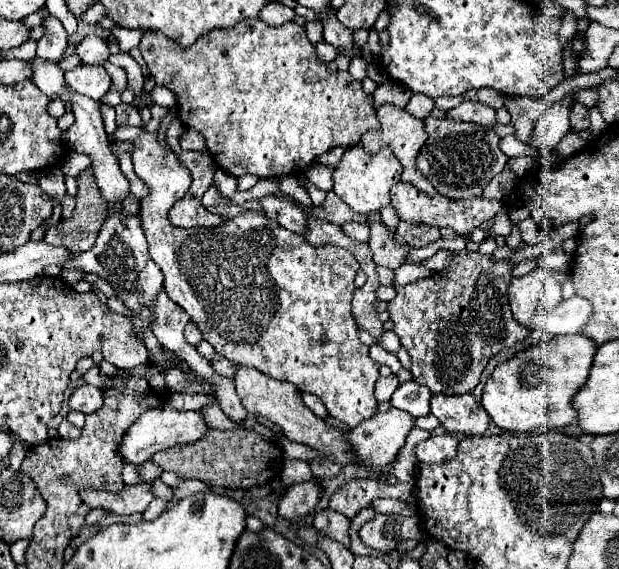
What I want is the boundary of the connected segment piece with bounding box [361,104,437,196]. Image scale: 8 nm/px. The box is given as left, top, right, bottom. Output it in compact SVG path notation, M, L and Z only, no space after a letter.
M383 104L377 108L377 120L379 120L379 128L377 130L369 130L363 134L363 140L361 140L361 146L367 150L367 152L377 152L379 148L383 148L385 144L391 146L395 158L401 162L403 166L403 182L413 182L421 192L425 192L427 196L437 196L437 190L417 172L415 168L415 158L417 158L417 152L419 148L425 144L427 140L427 132L425 132L425 126L423 126L423 120L411 116L407 110L403 108L397 108L393 104Z

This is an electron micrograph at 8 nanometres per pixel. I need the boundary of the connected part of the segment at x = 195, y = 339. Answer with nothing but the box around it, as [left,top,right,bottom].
[185,322,203,346]

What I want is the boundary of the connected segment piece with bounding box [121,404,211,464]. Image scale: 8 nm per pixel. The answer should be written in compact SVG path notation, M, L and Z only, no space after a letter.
M163 404L161 408L153 408L149 412L145 412L125 434L125 440L121 442L121 456L125 456L125 462L131 464L143 464L147 460L151 460L151 456L157 450L167 450L179 444L191 444L201 440L207 432L211 430L211 426L205 422L205 416L201 414L201 410L185 410L185 412L175 412L171 406Z

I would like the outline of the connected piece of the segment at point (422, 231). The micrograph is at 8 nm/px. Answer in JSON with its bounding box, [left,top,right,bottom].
[397,220,441,246]

